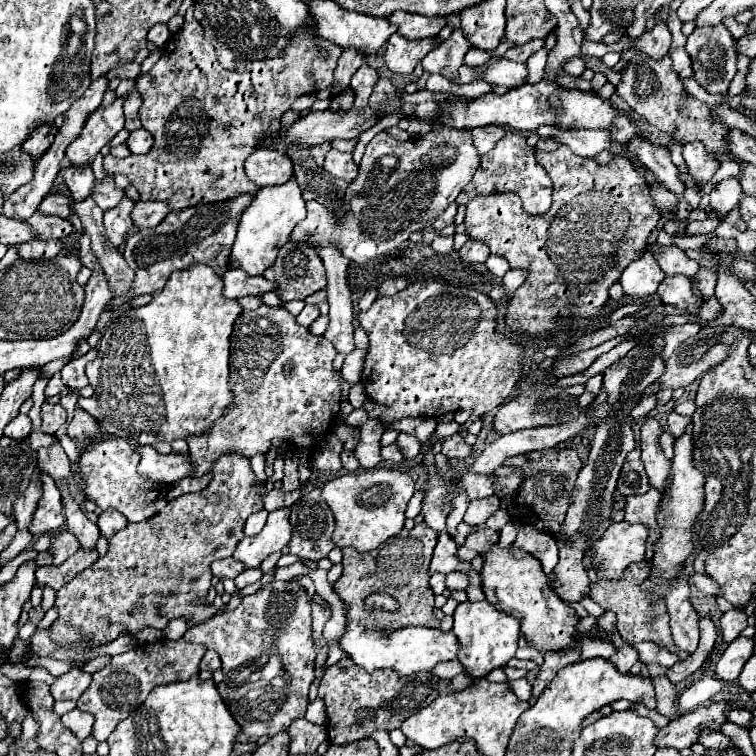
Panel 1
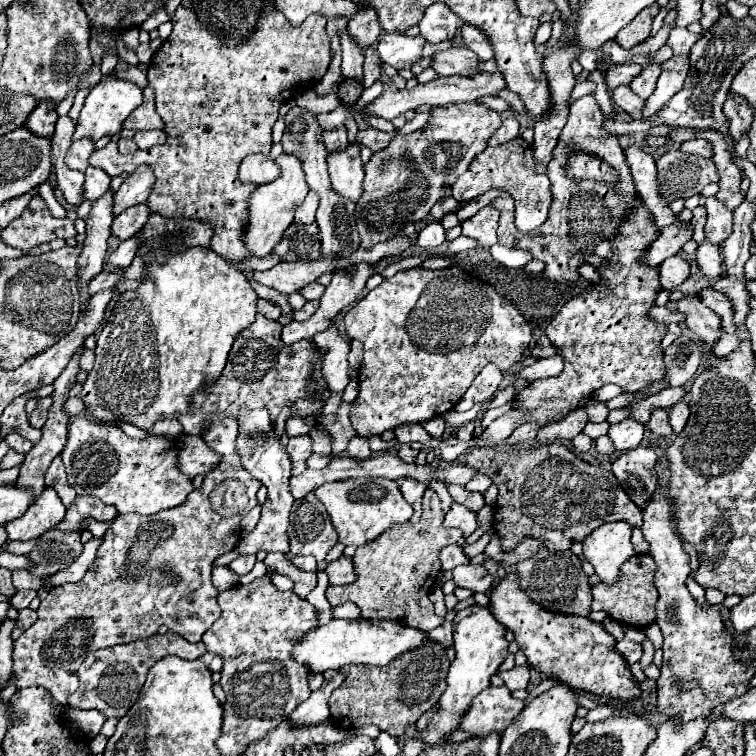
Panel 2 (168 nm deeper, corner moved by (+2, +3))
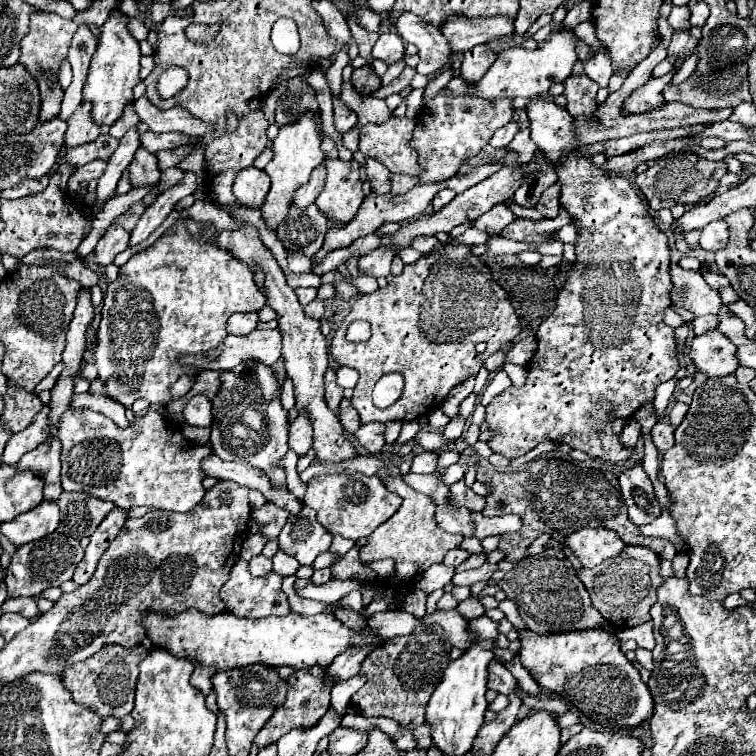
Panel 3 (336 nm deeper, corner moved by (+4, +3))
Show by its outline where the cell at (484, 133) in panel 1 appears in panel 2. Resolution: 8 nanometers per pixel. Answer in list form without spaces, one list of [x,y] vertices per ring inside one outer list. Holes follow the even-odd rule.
[[[506,118],[504,124],[496,130],[496,136],[492,136],[492,140],[488,140],[488,144],[490,144],[490,146],[504,144],[504,142],[508,142],[508,140],[514,140],[518,134],[520,134],[520,130],[518,130],[516,118]]]

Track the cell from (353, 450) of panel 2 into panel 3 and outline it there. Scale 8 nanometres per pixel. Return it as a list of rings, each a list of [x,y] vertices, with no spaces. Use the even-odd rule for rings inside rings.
[[[370,422],[360,426],[360,430],[354,434],[358,446],[368,452],[368,454],[376,454],[382,450],[384,446],[384,424],[378,422]]]

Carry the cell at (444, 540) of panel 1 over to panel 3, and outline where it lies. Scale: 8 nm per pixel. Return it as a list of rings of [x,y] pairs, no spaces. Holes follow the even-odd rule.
[[[454,548],[454,550],[450,550],[448,554],[446,554],[446,558],[444,558],[444,564],[446,566],[460,566],[464,560],[468,558],[468,552],[466,550],[458,550],[458,548]]]

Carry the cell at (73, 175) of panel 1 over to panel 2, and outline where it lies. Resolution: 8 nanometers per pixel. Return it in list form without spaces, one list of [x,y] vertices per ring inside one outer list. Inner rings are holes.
[[[74,140],[72,146],[68,148],[68,154],[66,154],[64,162],[68,164],[68,168],[84,172],[88,168],[88,158],[90,158],[92,152],[94,152],[94,142],[92,140]]]

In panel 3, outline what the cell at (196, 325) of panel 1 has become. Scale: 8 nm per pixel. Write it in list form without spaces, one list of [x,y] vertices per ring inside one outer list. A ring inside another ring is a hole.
[[[176,222],[148,250],[132,256],[120,268],[118,280],[106,288],[94,348],[98,378],[104,382],[104,396],[110,396],[124,408],[132,408],[136,398],[164,406],[170,400],[182,398],[196,382],[196,368],[180,366],[180,356],[220,348],[228,336],[228,316],[236,312],[260,312],[264,306],[266,298],[256,288],[254,274],[244,262],[236,260],[226,250],[210,246],[208,236],[204,240],[194,240],[186,232],[184,222]]]

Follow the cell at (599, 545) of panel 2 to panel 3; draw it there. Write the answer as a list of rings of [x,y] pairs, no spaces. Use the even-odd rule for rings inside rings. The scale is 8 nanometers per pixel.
[[[580,528],[566,536],[566,544],[582,562],[584,568],[594,568],[606,558],[614,558],[626,546],[616,532],[608,528]]]

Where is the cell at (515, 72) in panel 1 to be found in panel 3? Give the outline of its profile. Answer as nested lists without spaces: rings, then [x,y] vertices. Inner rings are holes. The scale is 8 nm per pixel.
[[[406,12],[396,20],[396,30],[404,42],[418,46],[418,74],[434,74],[448,66],[452,48],[438,26],[430,26],[416,14],[410,16],[410,12]]]

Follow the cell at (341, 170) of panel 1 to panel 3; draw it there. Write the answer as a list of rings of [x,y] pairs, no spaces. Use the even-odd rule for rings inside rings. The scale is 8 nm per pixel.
[[[336,158],[326,162],[326,170],[326,186],[316,198],[316,206],[332,222],[346,224],[354,218],[364,200],[360,164],[356,160],[344,162]]]

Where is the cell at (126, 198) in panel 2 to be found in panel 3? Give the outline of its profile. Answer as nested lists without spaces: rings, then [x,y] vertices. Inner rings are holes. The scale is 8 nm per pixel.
[[[138,148],[134,160],[128,166],[130,172],[130,184],[134,188],[144,188],[144,186],[154,186],[160,180],[160,170],[156,156],[152,152],[146,152],[144,148]]]

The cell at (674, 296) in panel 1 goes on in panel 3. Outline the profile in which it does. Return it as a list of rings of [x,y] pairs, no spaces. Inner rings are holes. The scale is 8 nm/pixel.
[[[718,328],[694,336],[690,358],[696,368],[708,376],[726,376],[738,368],[736,346]]]

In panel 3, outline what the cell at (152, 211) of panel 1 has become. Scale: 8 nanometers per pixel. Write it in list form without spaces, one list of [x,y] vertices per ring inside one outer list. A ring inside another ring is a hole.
[[[110,224],[110,228],[106,230],[106,234],[96,244],[96,250],[94,250],[96,252],[96,262],[100,266],[108,266],[118,252],[126,250],[128,238],[130,238],[130,232],[126,232],[118,224]]]

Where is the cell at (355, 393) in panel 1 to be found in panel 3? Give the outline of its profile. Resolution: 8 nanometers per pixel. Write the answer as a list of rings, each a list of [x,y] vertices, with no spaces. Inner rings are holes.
[[[342,400],[340,404],[340,410],[338,410],[338,418],[340,418],[340,424],[344,426],[344,430],[348,434],[354,434],[358,428],[360,428],[360,418],[358,418],[358,412],[352,408],[350,400]]]

